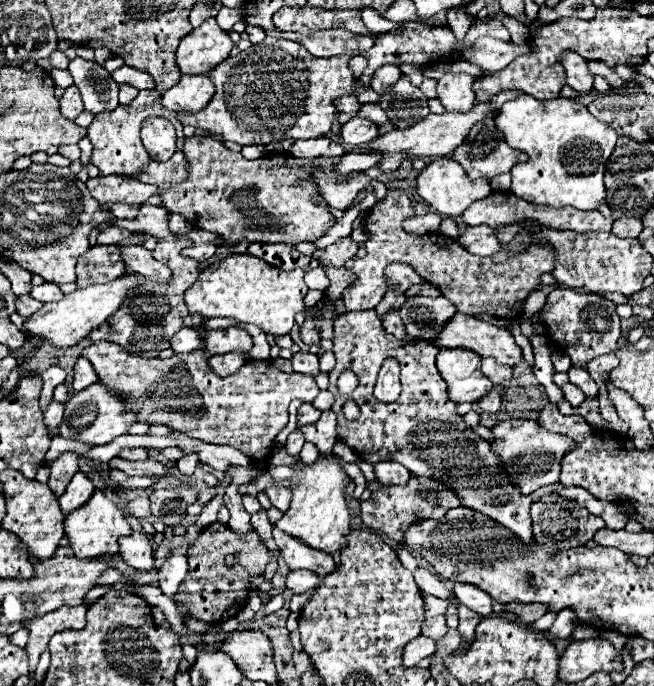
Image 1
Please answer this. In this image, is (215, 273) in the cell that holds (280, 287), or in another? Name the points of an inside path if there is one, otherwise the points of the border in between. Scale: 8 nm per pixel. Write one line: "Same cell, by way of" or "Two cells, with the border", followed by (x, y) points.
Same cell, by way of (248, 287)

